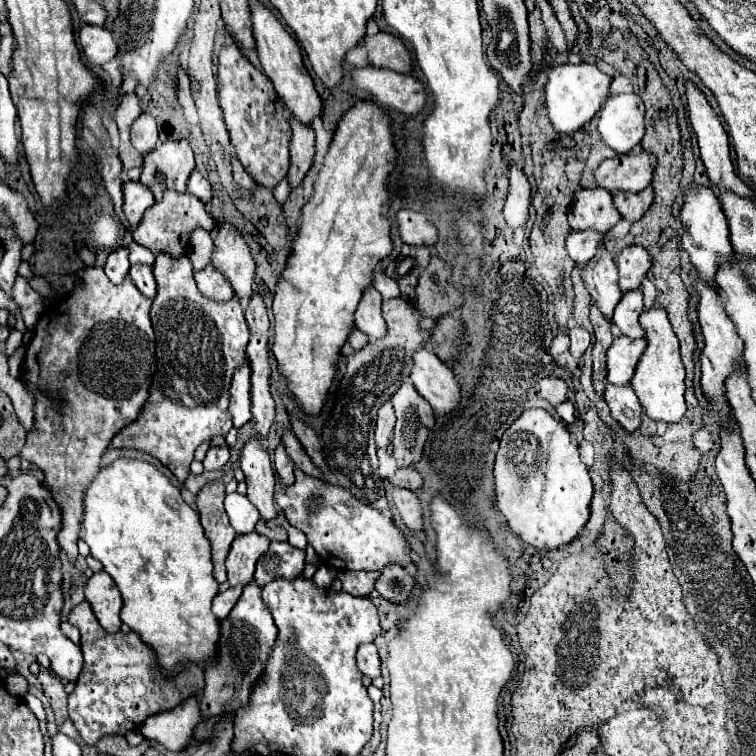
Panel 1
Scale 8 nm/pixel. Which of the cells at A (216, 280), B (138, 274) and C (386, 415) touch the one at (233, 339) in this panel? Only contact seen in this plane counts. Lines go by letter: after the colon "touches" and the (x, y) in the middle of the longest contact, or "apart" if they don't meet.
A: touches (205, 296)
B: touches (155, 282)
C: apart

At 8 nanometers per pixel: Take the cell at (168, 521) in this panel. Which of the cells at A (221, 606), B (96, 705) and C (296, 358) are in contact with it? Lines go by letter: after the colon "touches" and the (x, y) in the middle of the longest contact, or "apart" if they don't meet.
A: touches (211, 607)
B: touches (157, 655)
C: apart

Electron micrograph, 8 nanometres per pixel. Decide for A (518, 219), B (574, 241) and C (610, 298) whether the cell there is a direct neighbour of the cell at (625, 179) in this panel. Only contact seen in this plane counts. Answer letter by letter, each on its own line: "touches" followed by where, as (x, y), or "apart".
A: apart
B: apart
C: apart

